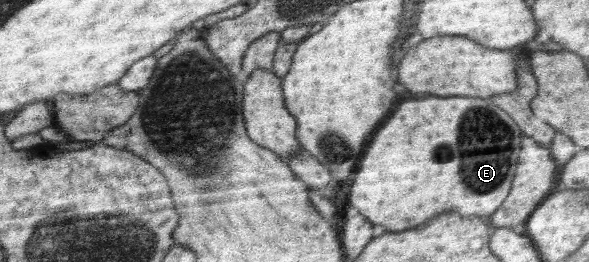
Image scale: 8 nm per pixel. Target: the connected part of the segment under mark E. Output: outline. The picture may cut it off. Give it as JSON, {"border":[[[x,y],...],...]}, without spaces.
{"border":[[[425,97],[425,99],[411,99],[397,105],[397,111],[387,119],[387,123],[377,131],[371,145],[365,151],[365,159],[361,159],[361,167],[357,169],[349,193],[349,203],[355,207],[361,215],[367,217],[375,225],[383,225],[387,231],[405,231],[413,229],[421,223],[427,223],[429,219],[445,213],[445,211],[459,211],[465,217],[479,215],[492,216],[499,206],[505,201],[511,191],[517,162],[520,158],[520,143],[523,141],[523,133],[513,118],[500,107],[497,107],[491,98],[477,99],[477,97]]]}

